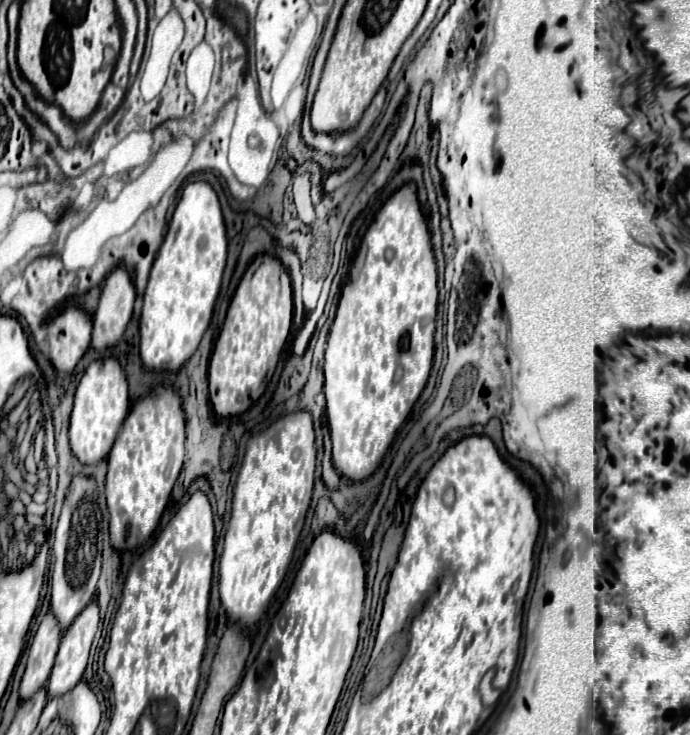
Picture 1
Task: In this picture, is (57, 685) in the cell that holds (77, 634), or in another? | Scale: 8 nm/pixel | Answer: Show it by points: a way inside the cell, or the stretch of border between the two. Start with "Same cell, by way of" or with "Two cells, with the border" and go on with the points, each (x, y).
Same cell, by way of (71, 661), (60, 675)

